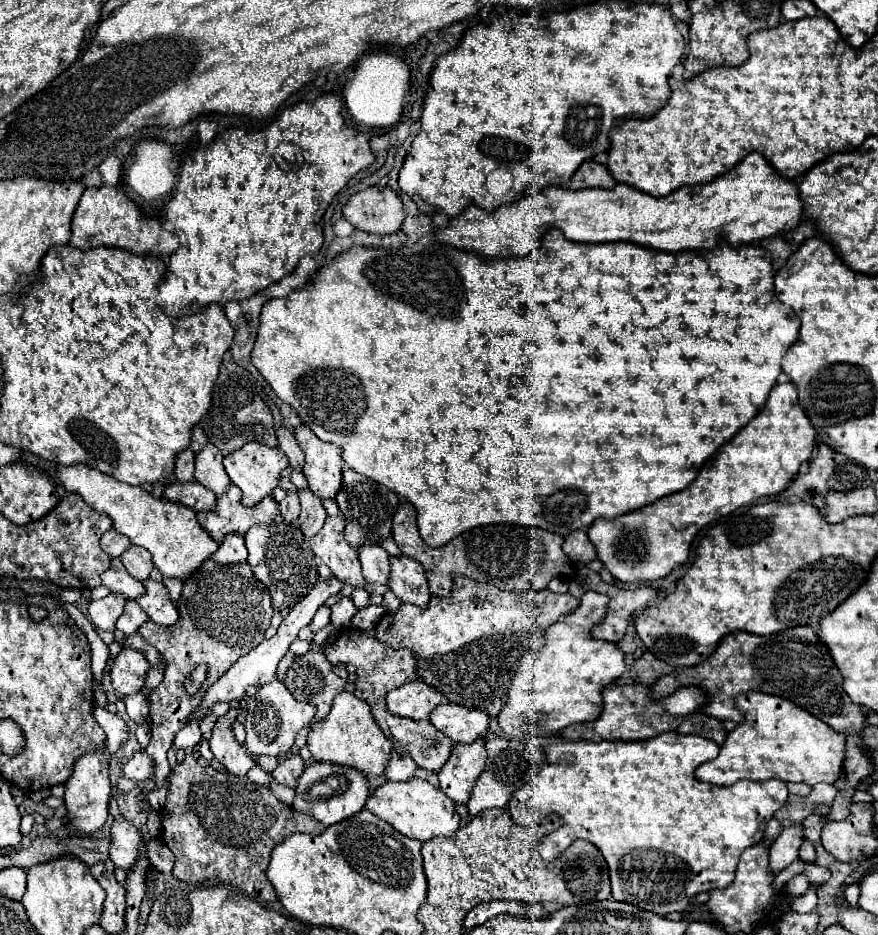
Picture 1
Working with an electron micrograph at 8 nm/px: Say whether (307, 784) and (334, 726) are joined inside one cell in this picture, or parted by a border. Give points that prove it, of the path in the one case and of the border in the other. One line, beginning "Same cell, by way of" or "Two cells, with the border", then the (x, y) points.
Two cells, with the border (312, 759), (315, 762), (337, 763), (341, 766), (356, 768), (368, 780)

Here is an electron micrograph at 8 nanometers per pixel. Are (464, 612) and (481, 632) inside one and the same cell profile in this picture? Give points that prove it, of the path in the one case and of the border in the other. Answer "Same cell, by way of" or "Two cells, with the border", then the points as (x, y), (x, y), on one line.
Same cell, by way of (468, 631)

